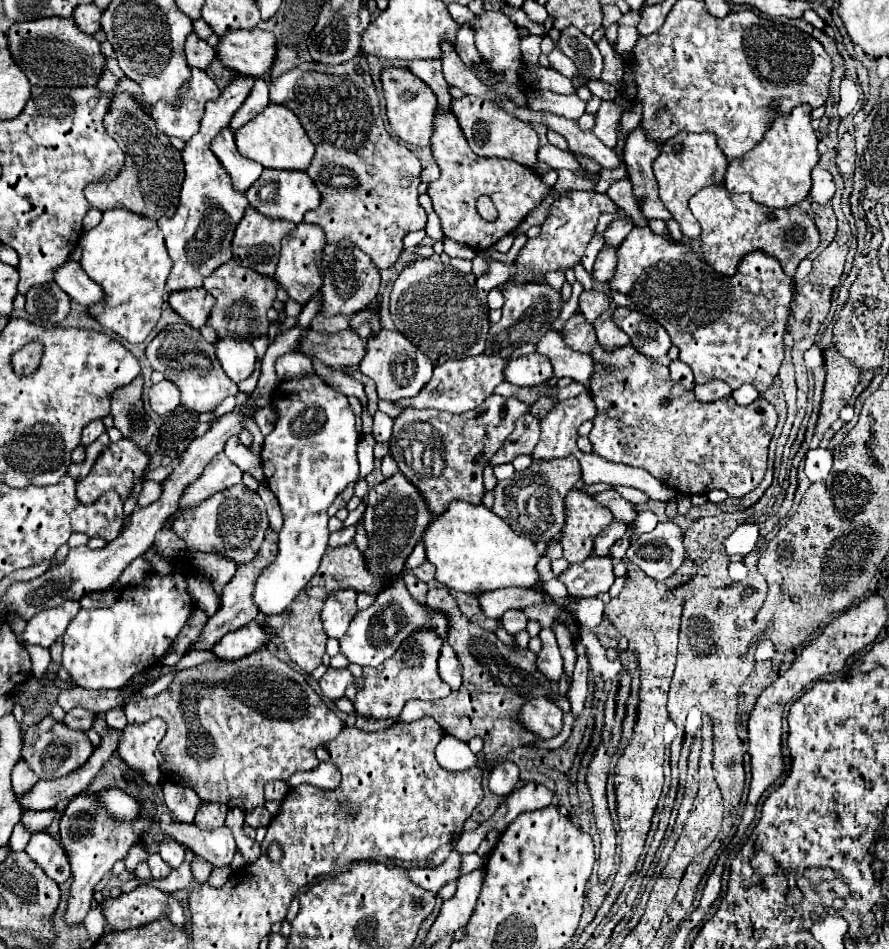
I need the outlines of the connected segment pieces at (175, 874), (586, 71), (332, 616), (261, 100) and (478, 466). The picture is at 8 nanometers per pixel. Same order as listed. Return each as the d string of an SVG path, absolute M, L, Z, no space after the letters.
M186 856L184 862L186 862L184 866L172 870L166 878L162 878L162 880L150 878L150 880L144 882L144 884L154 886L154 888L158 888L158 890L164 890L164 892L168 892L168 894L172 894L172 892L176 892L176 890L182 890L182 888L188 888L190 882L192 882L192 872L190 872L190 862L192 862L192 858Z
M564 28L556 46L580 68L584 76L590 80L600 80L602 54L586 34L582 34L578 28Z
M338 590L330 594L320 612L324 632L330 638L342 638L354 614L356 614L356 592L354 590Z
M252 78L252 80L254 80L254 86L252 86L252 92L248 94L246 104L242 104L242 108L230 120L230 128L234 132L240 126L244 126L248 120L252 120L260 110L264 110L264 106L270 104L270 100L268 100L268 84L262 78Z
M494 394L480 404L480 408L464 414L406 408L394 420L394 434L388 442L390 454L398 470L424 494L428 512L432 516L442 516L452 500L482 504L486 494L482 470L510 436L514 422L524 414L530 414L528 404L518 398Z

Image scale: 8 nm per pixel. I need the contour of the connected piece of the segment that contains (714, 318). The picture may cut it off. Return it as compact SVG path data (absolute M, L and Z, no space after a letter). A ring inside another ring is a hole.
M634 226L618 248L618 268L608 286L610 296L618 306L624 306L628 310L640 310L642 314L652 316L658 324L666 328L672 344L680 348L680 360L692 368L698 384L724 380L730 388L740 388L748 382L758 392L764 392L772 386L772 380L778 374L784 358L782 336L786 332L790 302L794 298L792 278L784 274L780 264L776 264L776 258L762 252L752 252L750 256L744 256L738 272L728 278L710 270L706 262L700 262L690 246L668 242L666 238L654 234L650 228ZM734 304L738 312L744 314L744 322L730 324L728 320L724 320L724 316L728 318L728 310Z

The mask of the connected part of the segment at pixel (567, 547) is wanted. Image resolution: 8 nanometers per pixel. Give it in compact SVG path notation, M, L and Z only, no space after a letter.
M566 498L564 506L566 526L562 530L560 544L564 548L564 558L570 564L578 564L592 554L594 538L612 524L614 516L600 504L570 504L570 498Z

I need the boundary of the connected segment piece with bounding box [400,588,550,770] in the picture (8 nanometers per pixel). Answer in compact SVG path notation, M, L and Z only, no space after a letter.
M446 588L430 590L428 598L426 598L426 604L430 608L434 608L434 610L444 612L448 616L448 636L446 636L446 642L452 646L452 650L456 652L458 660L462 662L462 686L456 692L450 692L444 700L434 700L432 704L429 701L409 700L405 704L402 714L400 714L400 720L412 722L422 718L422 716L434 716L436 722L444 728L446 734L456 736L462 742L468 742L474 736L480 736L484 740L484 762L486 762L486 768L490 770L492 764L504 760L512 750L528 746L530 742L540 740L534 734L530 734L528 730L524 732L524 728L516 722L516 714L534 696L546 696L550 692L550 682L536 670L536 654L532 650L522 650L522 648L512 650L502 640L498 640L498 636L494 632L488 632L488 630L480 628L478 624L472 624L460 612L456 600L452 598L452 594Z

